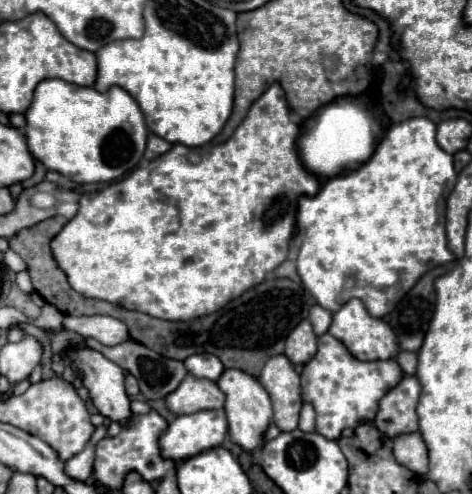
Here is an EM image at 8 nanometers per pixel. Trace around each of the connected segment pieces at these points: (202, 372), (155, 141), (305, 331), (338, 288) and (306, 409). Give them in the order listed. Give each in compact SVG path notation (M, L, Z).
M202 353L202 355L192 355L184 361L186 369L190 375L198 377L198 379L212 379L216 381L222 371L224 371L224 365L222 361L218 361L218 357L210 357L210 353Z
M148 135L148 145L146 145L146 153L144 153L144 157L148 159L148 161L152 161L152 159L156 159L156 157L160 157L162 153L166 153L166 151L170 151L170 143L168 141L162 141L162 137L158 137L158 135Z
M302 321L294 327L294 331L290 333L290 337L286 339L286 357L294 363L294 365L304 365L306 361L310 361L310 357L314 357L316 353L316 335L312 331L310 321Z
M412 117L388 129L376 153L356 173L332 177L314 197L298 201L298 233L302 247L298 275L304 289L328 311L336 313L346 301L358 297L374 317L384 317L402 291L402 275L412 265L442 265L454 259L446 247L446 197L454 189L454 163L436 143L436 125L426 117Z
M302 405L302 411L300 411L300 423L298 427L302 431L314 431L314 407L312 405Z

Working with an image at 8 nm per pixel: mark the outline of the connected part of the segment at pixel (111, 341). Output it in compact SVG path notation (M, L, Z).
M64 315L64 327L78 333L80 337L96 339L106 347L120 345L128 339L128 329L122 321L106 315L94 315L94 317L72 317Z

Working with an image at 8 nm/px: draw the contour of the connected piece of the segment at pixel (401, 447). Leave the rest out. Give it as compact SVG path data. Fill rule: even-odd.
M406 433L394 439L394 457L400 465L408 467L414 473L428 471L428 449L420 433Z

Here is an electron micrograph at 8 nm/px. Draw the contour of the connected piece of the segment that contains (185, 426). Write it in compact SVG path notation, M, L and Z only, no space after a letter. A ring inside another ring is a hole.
M222 409L180 415L160 435L160 453L164 459L180 463L206 449L220 447L226 431L228 423Z

